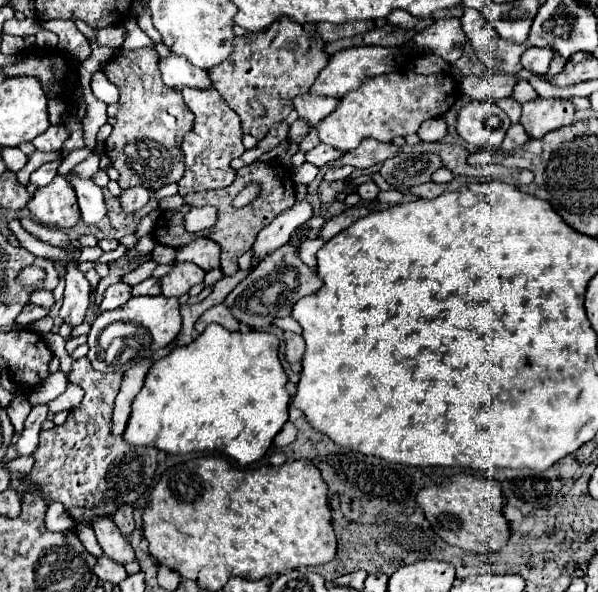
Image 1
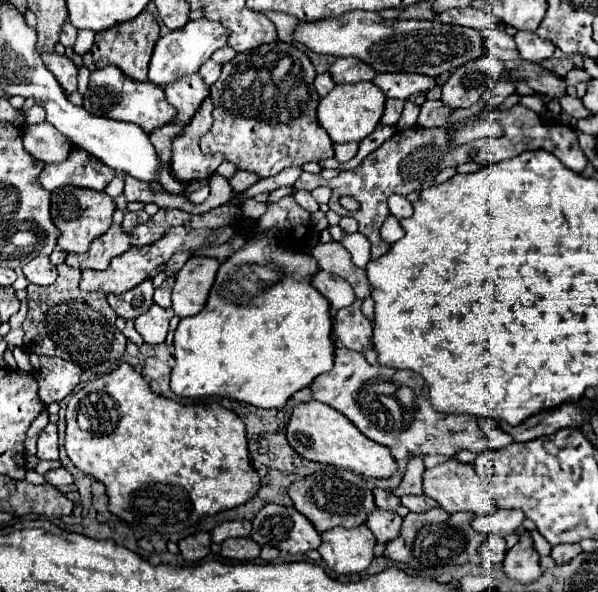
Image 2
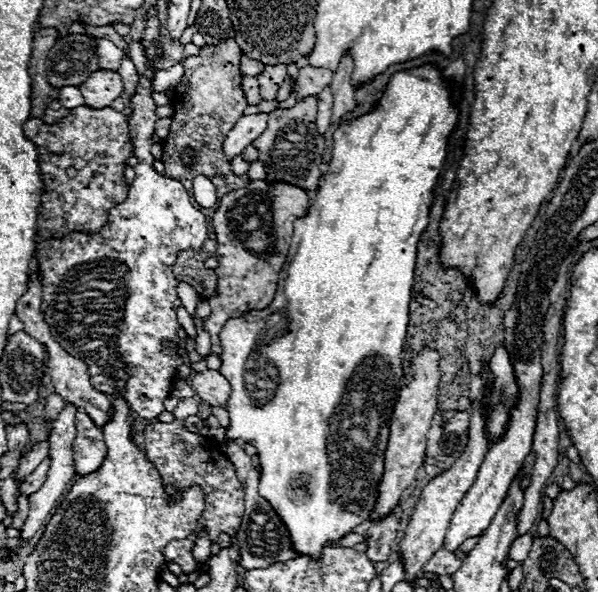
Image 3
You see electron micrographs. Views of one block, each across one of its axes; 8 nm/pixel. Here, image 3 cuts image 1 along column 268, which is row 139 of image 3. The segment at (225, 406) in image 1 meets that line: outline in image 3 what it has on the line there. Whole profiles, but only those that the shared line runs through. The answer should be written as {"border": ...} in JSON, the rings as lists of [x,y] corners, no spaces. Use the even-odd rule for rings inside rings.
{"border":[[[422,66],[422,68],[414,68],[414,70],[396,72],[390,78],[388,88],[386,88],[386,92],[380,100],[380,106],[376,110],[372,110],[370,114],[360,116],[352,122],[344,122],[334,132],[330,170],[324,176],[324,186],[320,186],[316,192],[316,198],[314,198],[314,204],[312,204],[308,216],[294,222],[294,238],[290,244],[290,254],[288,254],[286,266],[282,268],[278,290],[276,290],[272,304],[264,310],[248,312],[248,316],[244,314],[240,318],[230,318],[230,322],[226,322],[220,332],[220,344],[222,344],[220,374],[234,388],[234,392],[230,392],[230,398],[226,404],[226,410],[230,414],[230,426],[228,426],[228,430],[224,430],[224,442],[228,442],[228,438],[242,438],[258,450],[258,458],[260,458],[258,492],[262,494],[262,498],[266,498],[274,506],[274,510],[280,514],[282,522],[286,522],[286,526],[290,530],[292,546],[298,556],[310,556],[314,560],[320,560],[324,546],[338,542],[340,538],[350,534],[358,524],[370,520],[370,512],[376,508],[378,484],[384,474],[384,450],[386,450],[388,434],[390,434],[388,424],[390,424],[392,408],[396,404],[396,398],[398,398],[398,392],[400,392],[402,380],[404,380],[400,352],[402,352],[406,328],[408,328],[408,304],[410,304],[414,281],[416,244],[420,240],[422,230],[428,226],[428,208],[434,198],[432,190],[434,190],[436,180],[442,172],[442,164],[446,160],[448,136],[456,128],[456,124],[458,124],[458,108],[450,102],[450,86],[442,80],[442,76],[436,68]],[[256,318],[264,322],[264,328],[256,328]],[[274,366],[278,370],[278,376],[264,376],[266,372],[272,374]]]}

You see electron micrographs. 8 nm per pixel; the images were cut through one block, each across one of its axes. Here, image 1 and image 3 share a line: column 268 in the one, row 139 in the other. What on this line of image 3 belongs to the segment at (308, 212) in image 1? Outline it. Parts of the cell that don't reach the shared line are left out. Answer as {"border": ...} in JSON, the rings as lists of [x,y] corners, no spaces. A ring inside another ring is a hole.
{"border":[[[268,114],[242,116],[224,138],[222,152],[226,154],[226,158],[230,158],[232,162],[238,154],[242,154],[242,150],[266,130],[266,122],[268,122]]]}

